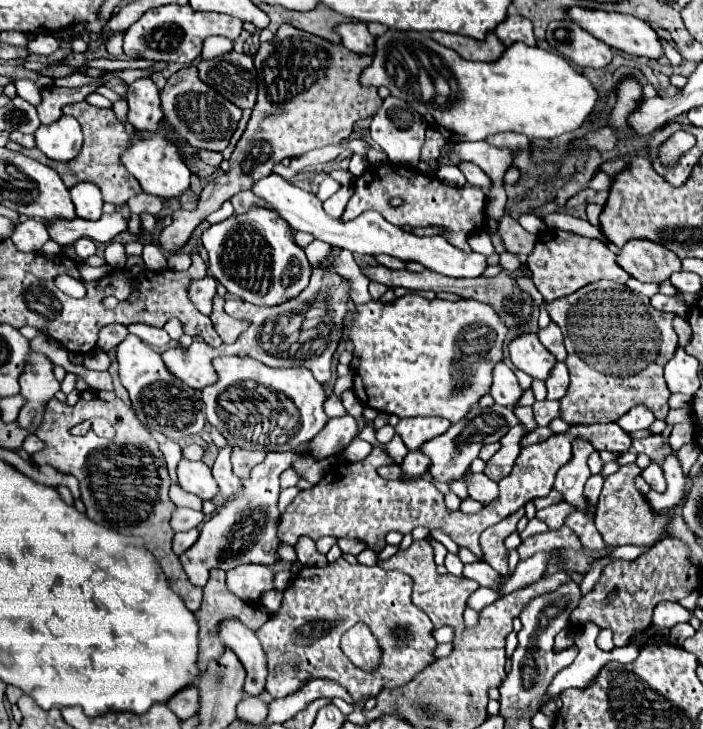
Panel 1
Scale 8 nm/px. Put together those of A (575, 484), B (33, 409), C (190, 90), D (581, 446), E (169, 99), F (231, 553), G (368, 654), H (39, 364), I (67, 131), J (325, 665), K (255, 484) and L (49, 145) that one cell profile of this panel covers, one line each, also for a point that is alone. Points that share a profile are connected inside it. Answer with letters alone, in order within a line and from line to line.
A D
B H
C E
F K
G
I L
J

